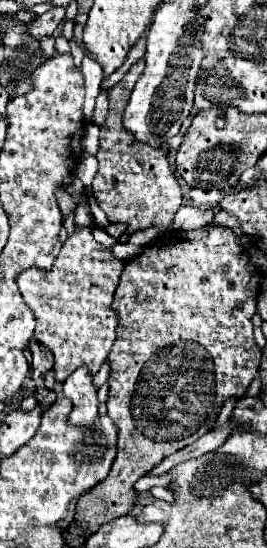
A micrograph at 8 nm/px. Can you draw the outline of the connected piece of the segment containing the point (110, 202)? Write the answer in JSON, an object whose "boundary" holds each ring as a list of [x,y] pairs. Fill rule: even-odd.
{"boundary":[[[144,57],[138,59],[120,83],[108,91],[108,117],[100,127],[100,149],[96,159],[100,169],[94,177],[92,189],[100,209],[112,223],[128,221],[128,233],[148,229],[152,225],[170,225],[178,207],[182,205],[182,189],[170,171],[164,149],[152,149],[150,145],[140,145],[122,127],[122,113],[128,97],[134,89],[138,75],[144,71]]]}

